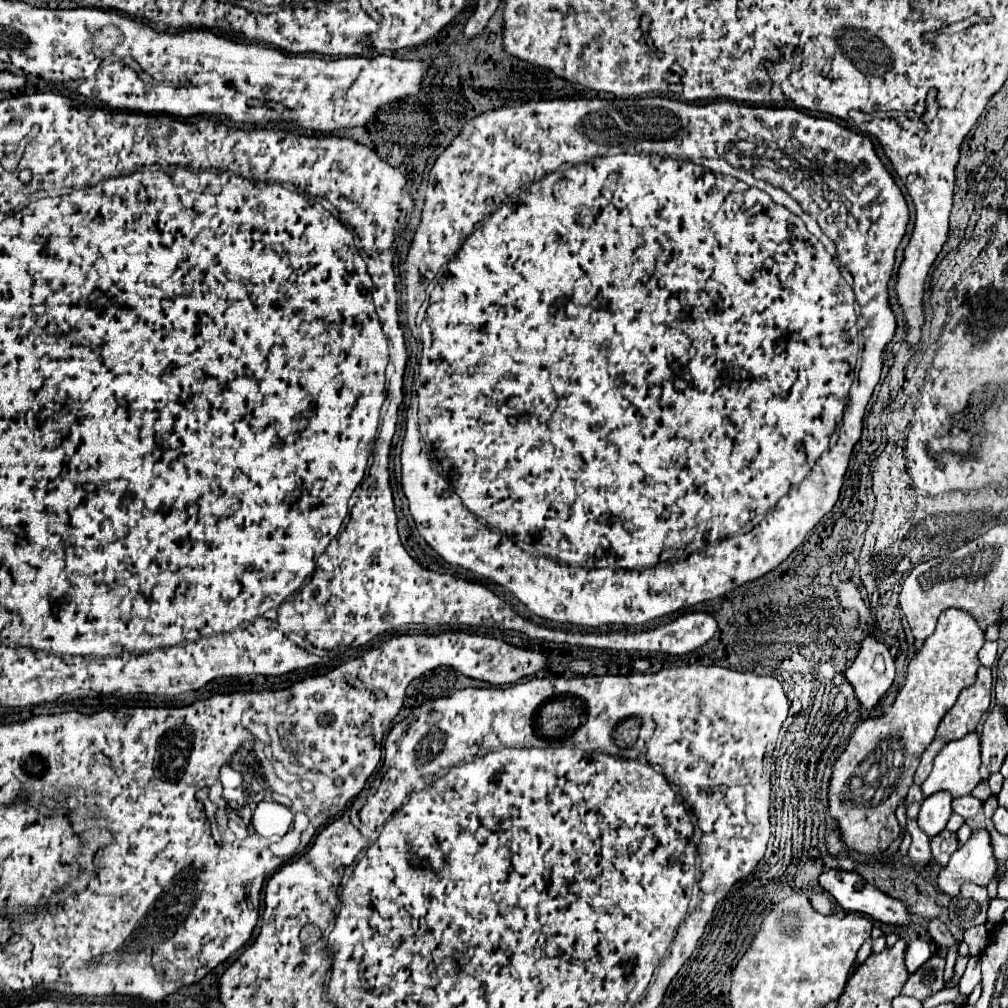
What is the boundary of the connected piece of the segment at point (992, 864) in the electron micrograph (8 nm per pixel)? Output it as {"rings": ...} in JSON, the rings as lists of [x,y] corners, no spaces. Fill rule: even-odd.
{"rings":[[[986,828],[972,832],[972,836],[968,838],[966,844],[962,844],[950,858],[948,866],[940,870],[938,874],[938,886],[944,894],[948,896],[958,896],[960,894],[960,886],[964,882],[974,882],[978,886],[988,886],[992,882],[992,878],[996,876],[996,858],[992,852],[992,838],[990,832]]]}

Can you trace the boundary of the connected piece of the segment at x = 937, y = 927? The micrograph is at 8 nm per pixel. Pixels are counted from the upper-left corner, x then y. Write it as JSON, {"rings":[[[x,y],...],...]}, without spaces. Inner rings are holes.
{"rings":[[[934,918],[934,920],[928,922],[928,934],[940,946],[954,946],[956,944],[956,938],[950,934],[950,930],[946,928],[946,924],[942,920],[938,920],[938,918]]]}

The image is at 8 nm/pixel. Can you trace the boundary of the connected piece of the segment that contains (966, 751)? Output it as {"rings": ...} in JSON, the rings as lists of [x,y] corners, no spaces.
{"rings":[[[976,732],[962,740],[948,742],[934,760],[930,776],[922,784],[922,796],[928,798],[940,790],[950,792],[954,798],[970,794],[980,778],[980,736]]]}

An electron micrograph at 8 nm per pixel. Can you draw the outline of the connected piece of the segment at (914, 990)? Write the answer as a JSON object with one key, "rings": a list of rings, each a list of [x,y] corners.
{"rings":[[[934,954],[914,974],[910,974],[902,988],[902,994],[924,1000],[926,996],[932,996],[942,988],[944,988],[944,958],[940,954]]]}

